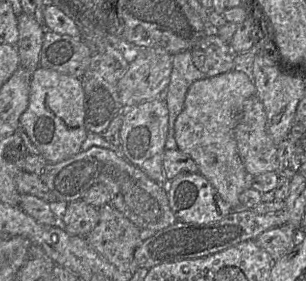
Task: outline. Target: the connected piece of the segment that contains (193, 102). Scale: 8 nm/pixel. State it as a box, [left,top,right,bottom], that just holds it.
[174,69,256,210]

